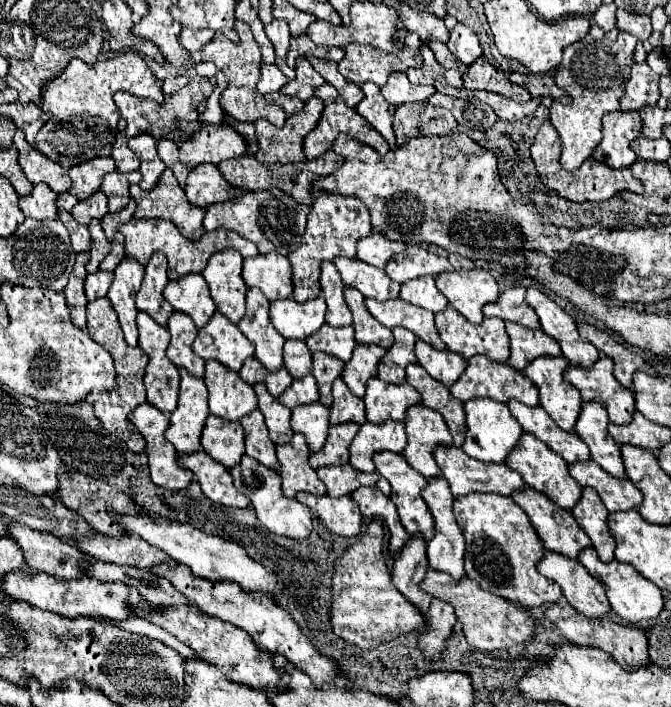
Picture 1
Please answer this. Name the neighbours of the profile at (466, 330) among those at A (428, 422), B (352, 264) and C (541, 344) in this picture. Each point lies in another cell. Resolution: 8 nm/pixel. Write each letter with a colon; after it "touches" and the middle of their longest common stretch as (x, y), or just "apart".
A: apart
B: apart
C: touches (508, 340)

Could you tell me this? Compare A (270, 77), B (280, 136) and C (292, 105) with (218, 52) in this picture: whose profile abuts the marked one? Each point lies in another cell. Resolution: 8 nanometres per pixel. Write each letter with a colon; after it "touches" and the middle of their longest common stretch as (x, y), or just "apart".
A: touches (258, 80)
B: touches (272, 123)
C: touches (275, 105)

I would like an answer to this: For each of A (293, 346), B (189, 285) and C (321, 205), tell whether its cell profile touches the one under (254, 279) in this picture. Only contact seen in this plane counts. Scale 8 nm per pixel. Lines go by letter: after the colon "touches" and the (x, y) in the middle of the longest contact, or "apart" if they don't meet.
A: apart
B: apart
C: touches (291, 275)

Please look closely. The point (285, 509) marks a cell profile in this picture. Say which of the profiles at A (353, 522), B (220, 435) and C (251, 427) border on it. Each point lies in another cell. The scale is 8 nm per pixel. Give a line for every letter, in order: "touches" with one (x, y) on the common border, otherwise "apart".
A: touches (305, 505)
B: touches (238, 462)
C: touches (261, 463)

